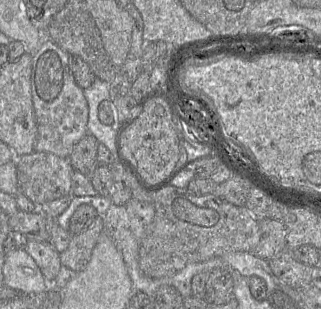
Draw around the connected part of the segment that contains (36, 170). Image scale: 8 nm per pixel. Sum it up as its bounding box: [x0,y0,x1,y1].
[16,152,74,209]

